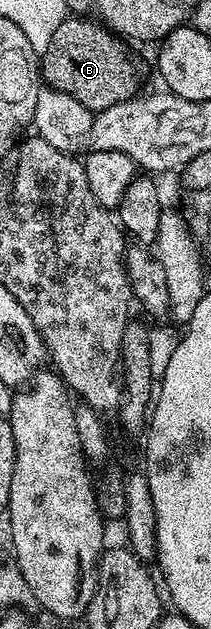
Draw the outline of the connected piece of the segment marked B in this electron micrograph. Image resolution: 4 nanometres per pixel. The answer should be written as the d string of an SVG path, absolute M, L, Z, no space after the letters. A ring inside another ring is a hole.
M66 17L55 29L47 49L39 56L40 78L55 90L73 95L79 105L96 113L138 94L137 67L125 52L126 44L114 32L85 18L89 17Z

